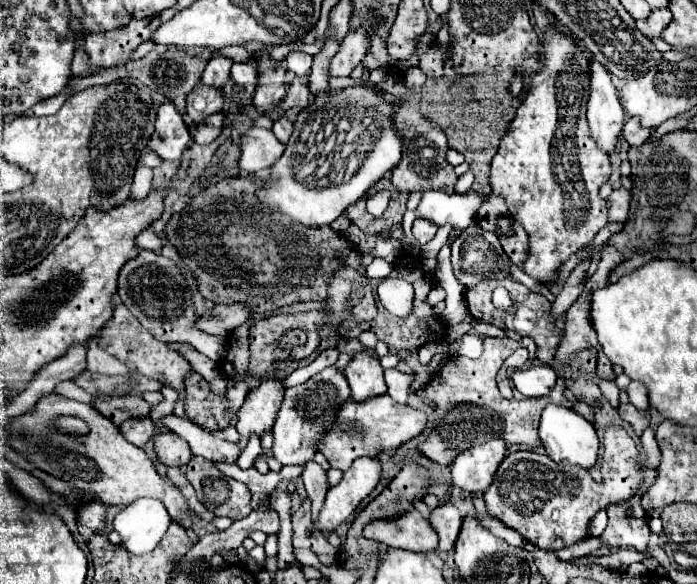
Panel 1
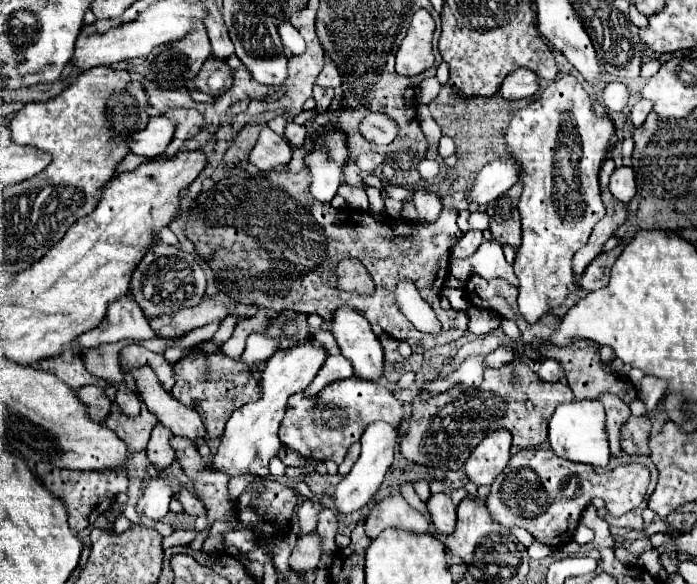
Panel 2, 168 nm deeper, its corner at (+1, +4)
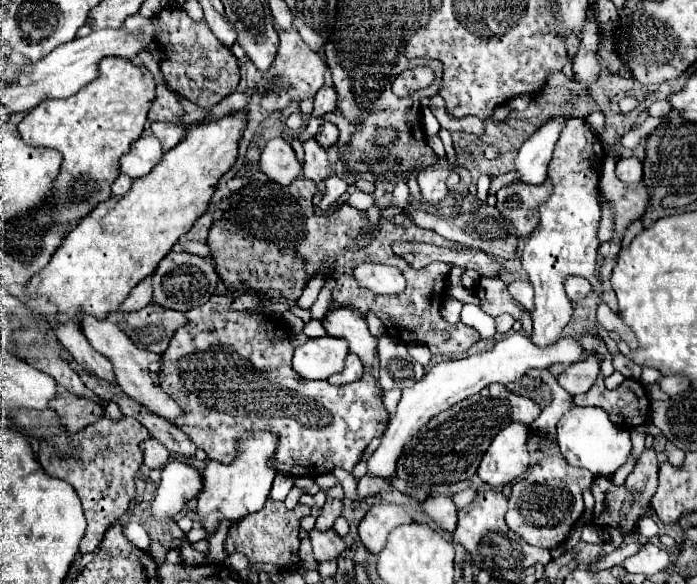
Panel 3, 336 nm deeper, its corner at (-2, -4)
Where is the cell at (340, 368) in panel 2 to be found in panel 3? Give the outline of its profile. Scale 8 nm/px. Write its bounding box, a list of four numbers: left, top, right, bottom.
[329,353,365,385]

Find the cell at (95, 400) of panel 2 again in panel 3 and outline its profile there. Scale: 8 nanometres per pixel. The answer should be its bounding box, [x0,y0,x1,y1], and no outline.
[49,391,101,433]

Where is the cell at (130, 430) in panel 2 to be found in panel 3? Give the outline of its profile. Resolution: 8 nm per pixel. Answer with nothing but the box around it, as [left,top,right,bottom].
[39,417,149,553]

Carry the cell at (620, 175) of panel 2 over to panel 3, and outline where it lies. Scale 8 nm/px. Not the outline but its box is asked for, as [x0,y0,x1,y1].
[617,157,643,183]

